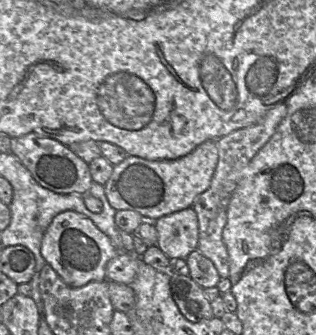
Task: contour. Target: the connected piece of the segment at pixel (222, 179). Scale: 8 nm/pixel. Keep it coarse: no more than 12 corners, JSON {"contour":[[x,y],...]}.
{"contour":[[286,103],[216,140],[210,186],[195,198],[197,250],[229,277],[222,238],[245,168],[285,118]]}

